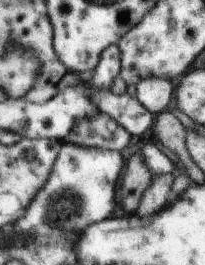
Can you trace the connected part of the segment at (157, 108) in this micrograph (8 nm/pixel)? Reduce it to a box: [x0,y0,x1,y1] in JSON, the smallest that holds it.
[137,77,175,115]

